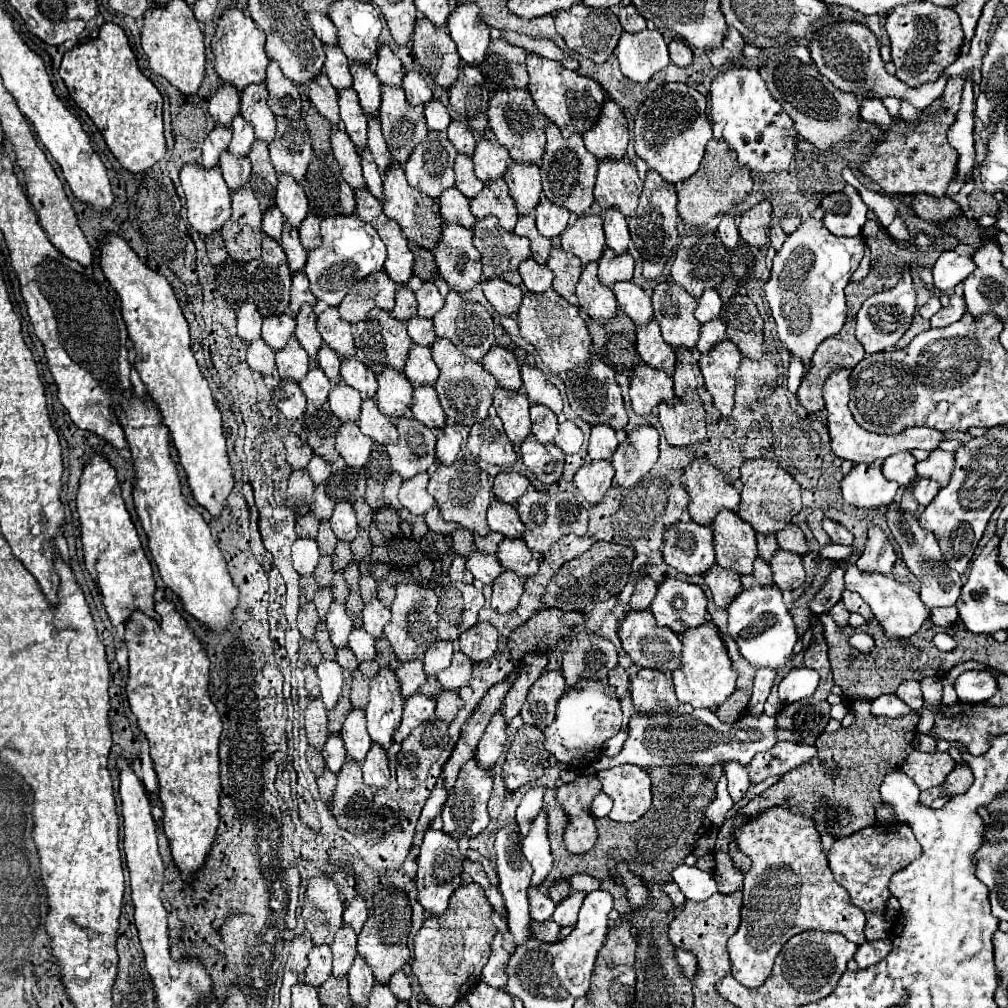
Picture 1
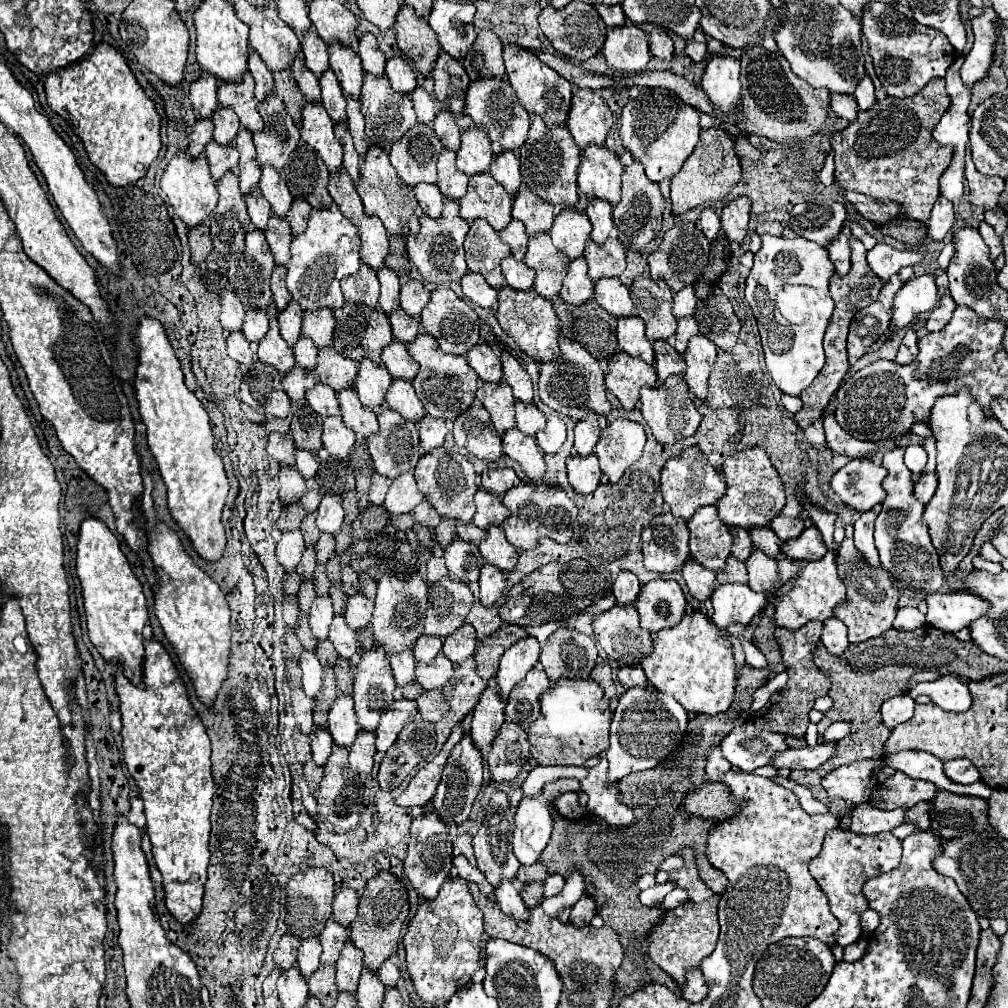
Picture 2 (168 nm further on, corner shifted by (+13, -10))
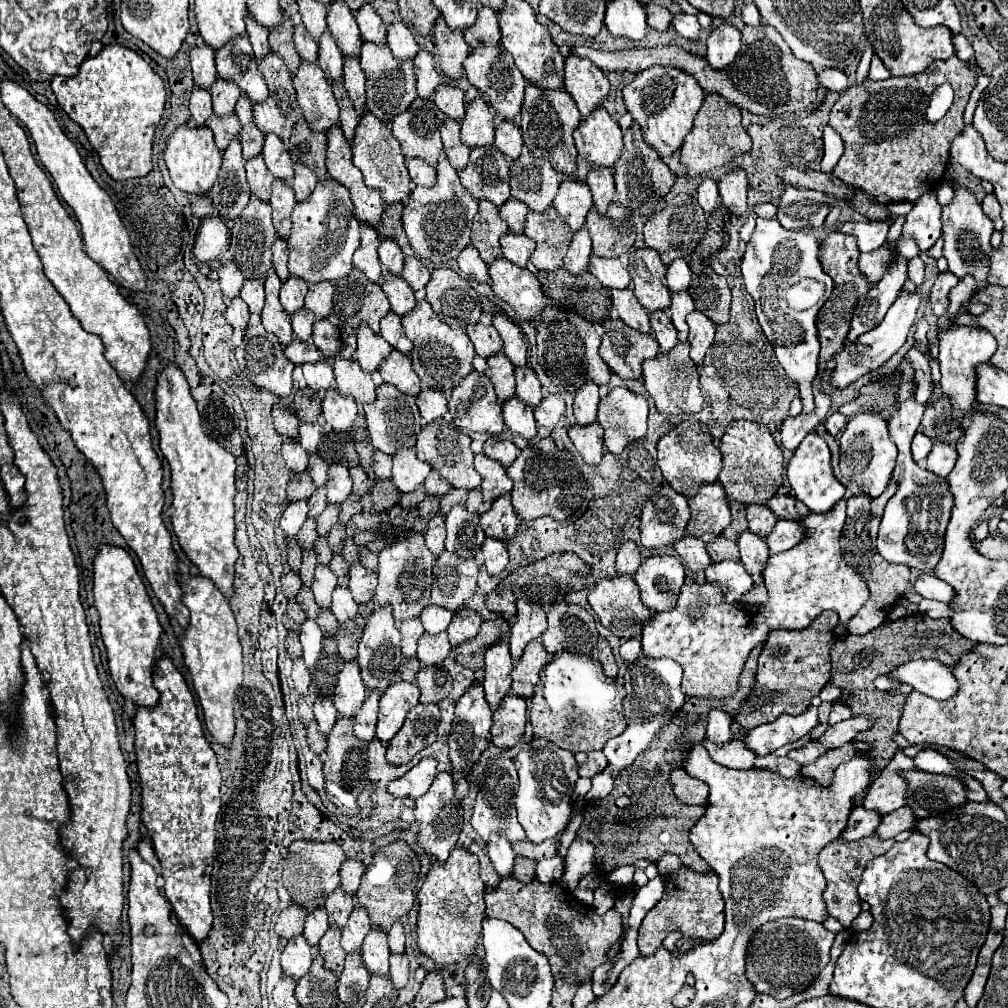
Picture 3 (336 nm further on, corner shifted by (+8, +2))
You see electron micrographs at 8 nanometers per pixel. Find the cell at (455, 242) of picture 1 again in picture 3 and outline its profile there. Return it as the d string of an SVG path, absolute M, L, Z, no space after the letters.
M445 154L439 156L435 168L437 168L435 186L415 188L411 192L411 198L403 206L401 222L415 254L431 260L435 266L443 266L445 262L457 258L461 250L469 244L471 222L473 222L473 216L477 214L477 202L461 186L457 170L449 164Z

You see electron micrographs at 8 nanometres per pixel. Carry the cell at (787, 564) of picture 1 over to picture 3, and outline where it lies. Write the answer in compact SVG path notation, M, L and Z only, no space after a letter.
M751 530L749 532L743 532L743 536L739 536L737 540L737 546L739 546L739 556L741 556L741 562L745 564L747 572L755 578L755 582L761 578L763 574L763 568L765 568L765 562L769 558L769 548L765 544L763 538L755 536Z

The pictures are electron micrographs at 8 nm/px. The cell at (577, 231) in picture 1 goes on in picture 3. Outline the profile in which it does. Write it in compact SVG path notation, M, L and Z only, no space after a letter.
M567 178L561 182L561 188L553 200L553 206L557 208L559 216L571 226L571 230L577 232L585 224L587 212L593 208L591 192L585 182Z

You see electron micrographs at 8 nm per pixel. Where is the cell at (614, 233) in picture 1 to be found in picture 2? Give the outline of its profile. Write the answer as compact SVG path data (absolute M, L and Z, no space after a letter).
M588 200L586 216L592 222L592 240L596 244L604 244L610 236L610 230L614 228L614 224L612 224L612 206L604 200Z

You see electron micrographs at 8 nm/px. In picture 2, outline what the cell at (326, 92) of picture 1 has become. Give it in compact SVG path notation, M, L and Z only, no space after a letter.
M302 52L298 54L298 58L292 64L292 72L294 72L294 80L298 84L298 88L302 90L306 102L320 102L320 88L318 88L318 78L304 66L304 56Z

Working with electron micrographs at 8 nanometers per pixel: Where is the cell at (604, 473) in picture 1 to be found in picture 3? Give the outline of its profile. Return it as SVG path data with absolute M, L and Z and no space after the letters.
M595 422L589 426L571 426L569 438L587 464L599 464L603 456L603 428Z

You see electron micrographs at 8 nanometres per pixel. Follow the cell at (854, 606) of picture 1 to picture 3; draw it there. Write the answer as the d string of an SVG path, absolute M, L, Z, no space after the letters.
M861 492L861 494L855 494L847 500L847 520L845 520L845 526L843 526L843 532L841 532L841 552L845 556L845 562L865 576L865 580L869 584L869 592L871 592L869 600L847 622L849 634L867 634L867 632L879 628L887 620L895 602L903 596L903 592L907 588L911 588L909 566L887 562L877 552L875 540L877 540L879 522L881 522L881 516L871 516L871 498L867 494Z

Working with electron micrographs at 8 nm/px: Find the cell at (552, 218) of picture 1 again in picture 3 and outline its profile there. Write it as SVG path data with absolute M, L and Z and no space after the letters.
M523 148L519 160L511 162L511 196L525 202L531 210L543 212L553 204L553 198L559 190L559 174L549 160L535 160L527 148Z

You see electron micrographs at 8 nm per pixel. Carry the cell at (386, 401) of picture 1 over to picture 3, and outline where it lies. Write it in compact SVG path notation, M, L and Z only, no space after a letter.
M359 324L357 328L357 352L355 358L363 372L375 372L379 364L389 356L391 344L387 344L379 334L371 332L367 324Z

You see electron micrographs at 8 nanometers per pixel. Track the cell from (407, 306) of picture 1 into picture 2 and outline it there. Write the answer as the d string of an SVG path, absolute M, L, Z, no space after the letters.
M382 268L378 270L378 280L380 280L380 308L384 314L396 312L400 308L398 304L398 294L400 294L400 280L394 270Z

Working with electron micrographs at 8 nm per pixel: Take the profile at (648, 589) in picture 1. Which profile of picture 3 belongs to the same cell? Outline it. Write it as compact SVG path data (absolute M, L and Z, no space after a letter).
M627 540L621 544L621 548L617 550L617 574L629 574L633 576L641 564L643 556L637 548L637 544L633 540Z

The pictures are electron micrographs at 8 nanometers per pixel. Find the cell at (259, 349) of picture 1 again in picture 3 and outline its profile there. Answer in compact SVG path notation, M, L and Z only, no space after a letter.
M235 296L235 300L227 302L225 318L227 318L227 322L229 322L233 328L245 328L247 322L249 322L249 310L247 310L247 304L245 304L239 296Z

